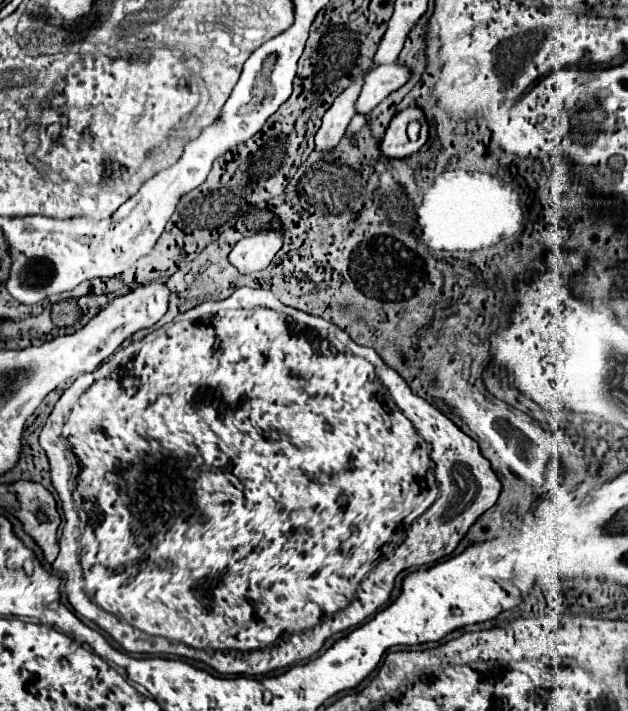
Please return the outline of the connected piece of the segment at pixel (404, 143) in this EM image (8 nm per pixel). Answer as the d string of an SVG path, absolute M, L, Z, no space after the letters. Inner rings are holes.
M409 106L401 112L397 112L381 140L381 152L389 158L407 158L413 152L417 152L427 142L427 120L423 116L423 110L419 106ZM417 118L421 122L421 136L417 142L409 142L407 138L407 124Z

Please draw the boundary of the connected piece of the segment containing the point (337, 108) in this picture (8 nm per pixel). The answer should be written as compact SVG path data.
M375 64L367 72L363 72L363 76L355 78L355 84L351 84L343 94L339 94L335 98L335 102L331 104L331 108L325 112L323 124L321 124L321 128L319 128L317 136L315 136L315 148L317 150L331 150L331 148L337 146L337 142L345 134L351 118L357 114L355 102L359 98L359 90L363 88L363 78L373 68L375 68Z

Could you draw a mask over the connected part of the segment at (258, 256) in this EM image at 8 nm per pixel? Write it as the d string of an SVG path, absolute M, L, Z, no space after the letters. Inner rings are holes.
M285 228L263 230L251 238L243 238L229 254L229 262L237 270L263 270L271 264L275 254L283 246Z

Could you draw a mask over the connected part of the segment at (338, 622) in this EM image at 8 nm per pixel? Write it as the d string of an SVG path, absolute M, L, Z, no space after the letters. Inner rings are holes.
M241 287L236 289L234 293L225 300L206 301L189 311L178 314L173 322L169 322L169 324L165 324L163 328L151 332L151 334L145 336L143 340L131 342L127 348L117 350L107 362L103 362L103 364L99 366L99 370L97 370L95 374L97 374L99 378L97 378L97 380L85 390L85 394L75 402L75 406L71 408L69 416L67 416L67 394L79 394L79 392L77 392L79 386L69 386L71 392L67 392L67 390L63 392L63 396L61 396L59 402L55 404L53 412L51 412L51 416L49 416L45 428L41 430L41 436L39 436L41 448L45 450L47 460L49 460L51 484L53 484L53 488L57 490L57 494L59 494L59 498L61 498L61 508L63 508L63 516L65 516L65 528L63 528L63 536L61 536L61 542L59 542L61 552L59 552L57 560L53 562L53 570L63 572L63 574L67 576L65 590L67 590L67 598L69 598L69 602L73 604L73 608L75 608L81 616L85 616L87 620L95 622L95 624L101 626L105 632L109 632L109 634L131 654L174 654L175 656L181 656L181 658L205 662L207 666L215 668L215 670L221 672L221 674L243 674L243 676L259 676L259 674L267 674L267 672L273 672L273 670L291 666L291 664L295 664L295 662L299 662L299 660L307 660L307 658L311 658L313 654L317 654L317 652L323 648L325 640L327 640L331 634L349 630L349 628L353 628L353 626L359 626L359 624L365 622L371 614L375 614L375 612L389 600L389 596L391 596L391 592L393 592L393 586L395 586L395 578L399 576L399 572L403 572L403 570L407 570L407 568L413 568L413 566L433 564L433 562L439 562L441 558L449 556L449 554L457 548L457 544L465 538L467 530L477 522L477 518L479 518L481 514L485 514L489 508L495 506L495 502L497 502L497 498L499 498L499 494L501 494L501 482L499 482L499 478L495 476L495 472L491 470L489 460L483 458L483 454L479 452L477 442L475 442L473 438L469 438L467 434L463 434L449 418L445 418L439 410L435 410L427 400L415 396L415 394L411 392L411 388L407 386L407 382L405 382L395 370L387 368L373 348L365 348L365 346L355 344L341 328L337 328L335 324L331 324L331 322L327 322L327 320L323 320L323 318L319 318L319 316L309 316L309 314L305 314L305 312L299 312L299 310L295 310L295 308L289 308L289 306L281 304L269 290ZM75 510L77 510L77 518L79 518L79 524L77 524L79 530L75 530L75 522L71 522L71 518L75 518ZM75 552L79 554L79 564L81 564L81 570L83 570L83 574L81 574L81 578L83 578L83 590L87 590L87 594L91 596L91 600L93 600L101 610L95 608L95 604L85 596L85 592L79 592L79 574L75 572Z

